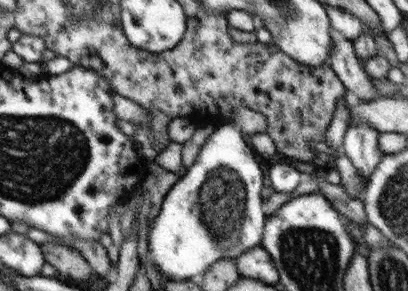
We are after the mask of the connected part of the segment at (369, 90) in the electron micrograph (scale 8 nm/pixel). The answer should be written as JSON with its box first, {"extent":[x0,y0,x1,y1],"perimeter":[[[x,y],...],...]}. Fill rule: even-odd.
{"extent":[328,39,381,101],"perimeter":[[[332,39],[332,55],[328,64],[345,85],[345,89],[355,93],[363,101],[372,101],[381,96],[356,58],[352,41]]]}

